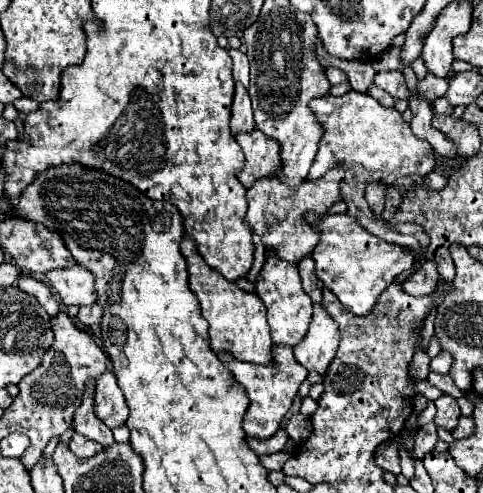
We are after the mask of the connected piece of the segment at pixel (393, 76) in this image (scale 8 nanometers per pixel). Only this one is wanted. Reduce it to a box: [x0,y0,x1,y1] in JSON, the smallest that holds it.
[374,72,408,100]

